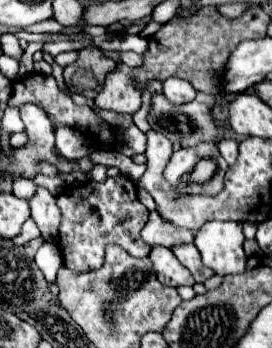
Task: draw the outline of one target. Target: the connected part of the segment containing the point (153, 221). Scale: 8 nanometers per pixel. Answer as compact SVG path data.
M157 212L149 214L147 224L141 228L141 238L149 246L159 244L165 248L173 248L175 244L183 244L183 242L193 242L193 234L189 230L163 220Z

